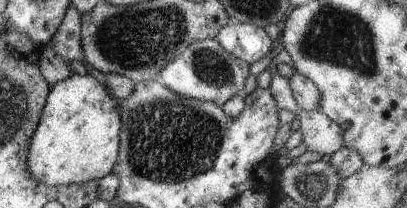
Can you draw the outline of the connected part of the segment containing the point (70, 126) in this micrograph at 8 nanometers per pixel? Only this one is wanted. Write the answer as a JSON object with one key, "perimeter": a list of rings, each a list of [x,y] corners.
{"perimeter":[[[72,72],[70,78],[64,79],[63,81],[57,82],[54,86],[51,86],[50,92],[46,97],[44,108],[40,117],[40,122],[34,131],[27,154],[27,165],[31,175],[38,181],[47,184],[48,186],[56,185],[71,185],[71,184],[82,184],[88,181],[97,180],[99,181],[102,177],[113,172],[114,165],[116,164],[119,155],[119,134],[122,128],[121,112],[120,112],[120,101],[115,99],[108,88],[91,75],[80,76]]]}

